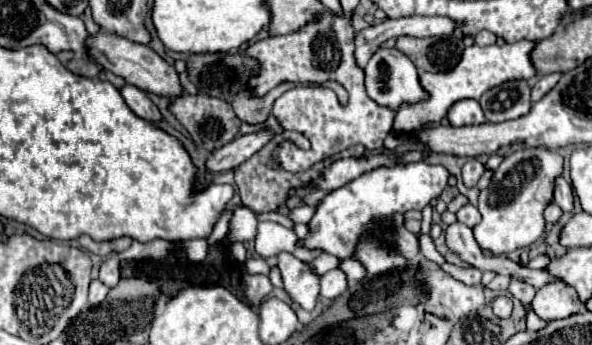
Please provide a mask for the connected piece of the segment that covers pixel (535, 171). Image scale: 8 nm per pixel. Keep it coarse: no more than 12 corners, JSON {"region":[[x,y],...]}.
{"region":[[562,155],[504,157],[478,199],[474,237],[492,255],[544,235]]}

